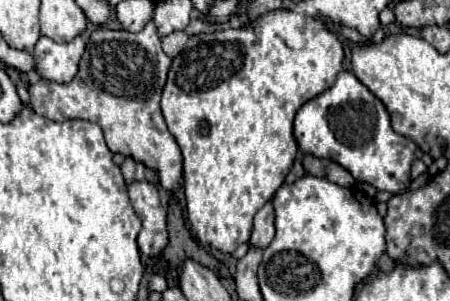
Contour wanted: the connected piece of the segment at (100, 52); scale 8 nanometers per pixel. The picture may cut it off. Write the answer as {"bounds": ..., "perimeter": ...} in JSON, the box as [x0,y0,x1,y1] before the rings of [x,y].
{"bounds":[29,21,183,191],"perimeter":[[[149,21],[143,31],[113,31],[97,29],[87,39],[85,55],[79,63],[79,73],[71,83],[55,83],[43,77],[29,83],[31,107],[35,113],[51,119],[87,119],[97,123],[103,133],[111,153],[121,153],[133,157],[135,161],[155,169],[159,181],[167,191],[179,187],[183,159],[179,145],[167,131],[165,119],[161,115],[161,91],[167,79],[167,69],[171,59],[161,49],[161,39],[155,21]]]}

